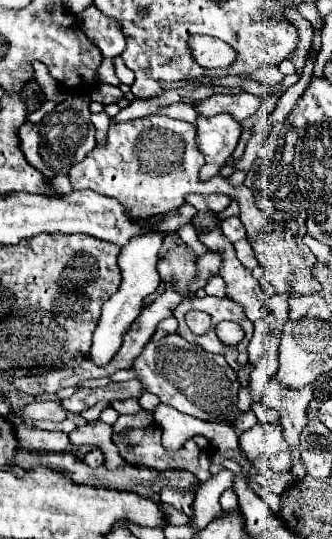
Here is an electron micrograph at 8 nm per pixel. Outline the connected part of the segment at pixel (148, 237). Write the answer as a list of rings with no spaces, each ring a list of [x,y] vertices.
[[[158,232],[136,236],[126,246],[122,246],[122,252],[118,258],[120,260],[118,264],[122,270],[122,284],[120,284],[118,292],[102,306],[102,316],[96,326],[94,342],[92,342],[92,348],[88,354],[88,360],[92,360],[96,366],[108,364],[112,360],[112,356],[120,350],[122,336],[128,332],[132,322],[140,316],[142,306],[144,306],[144,298],[150,296],[158,288],[160,274],[156,272],[156,264],[158,264],[160,246],[162,246],[162,236]]]

